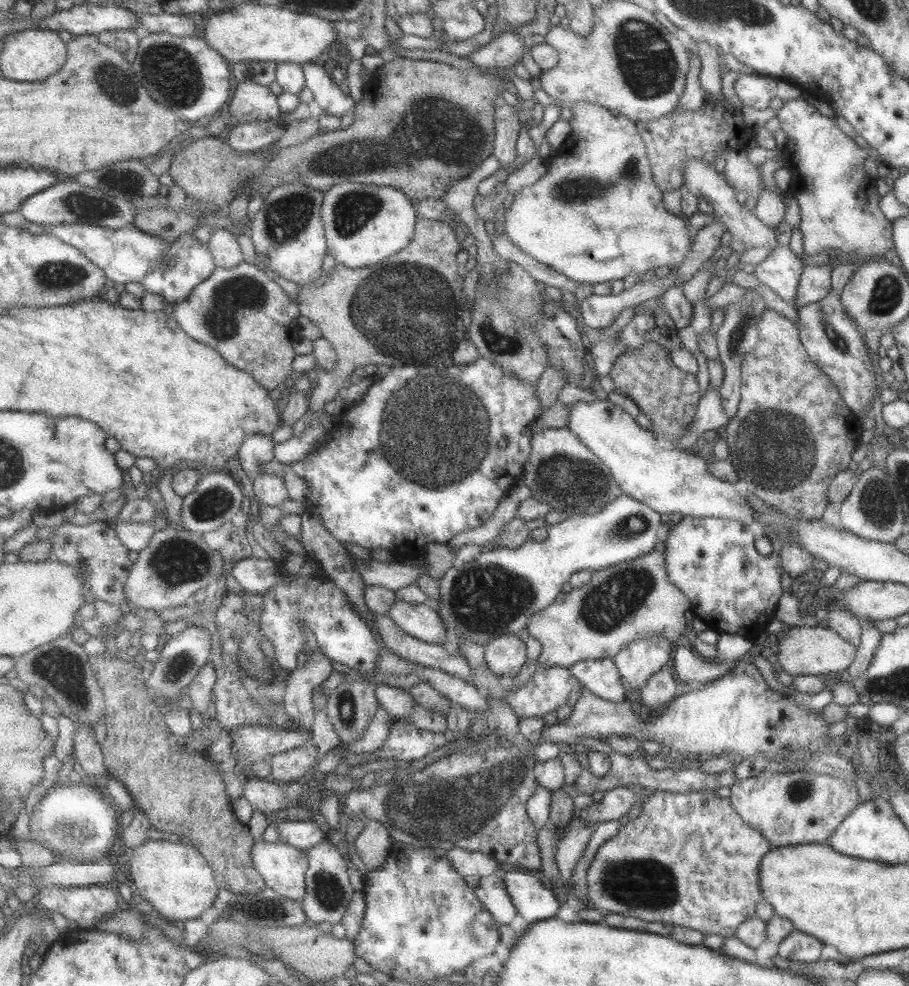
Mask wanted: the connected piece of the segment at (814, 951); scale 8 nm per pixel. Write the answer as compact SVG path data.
M795 930L779 942L777 954L785 960L815 962L821 954L823 945L817 938Z

